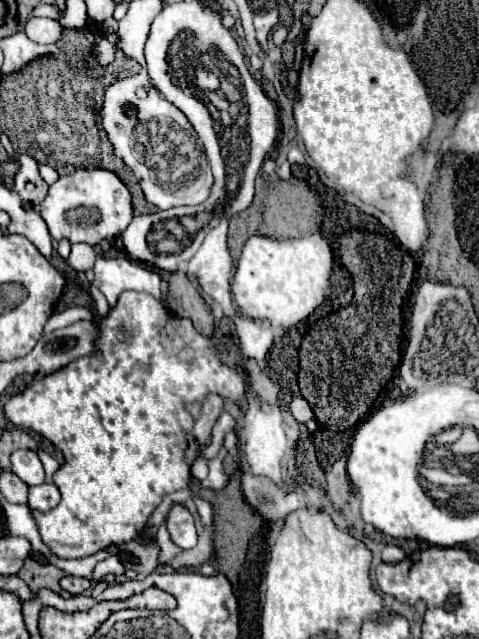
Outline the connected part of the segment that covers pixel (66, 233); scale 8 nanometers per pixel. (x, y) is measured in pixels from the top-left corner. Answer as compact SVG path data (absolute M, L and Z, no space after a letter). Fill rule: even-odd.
M76 170L74 174L68 176L70 178L70 184L72 184L72 198L68 202L68 206L64 206L60 210L60 216L58 220L44 220L48 224L48 228L52 228L52 238L54 240L62 240L62 238L68 238L70 244L76 244L76 242L84 242L84 244L90 244L90 246L98 246L102 240L106 238L114 238L118 236L132 220L132 196L128 192L128 188L122 184L122 180L114 174L114 172L108 172L108 170ZM78 206L84 206L88 210L92 208L100 208L100 214L102 214L102 220L90 228L82 228L78 224L70 224L64 214L68 208L78 208Z

